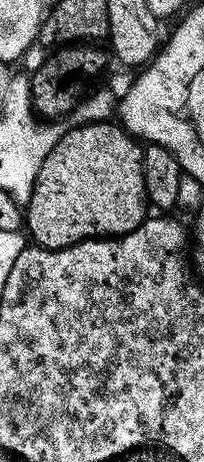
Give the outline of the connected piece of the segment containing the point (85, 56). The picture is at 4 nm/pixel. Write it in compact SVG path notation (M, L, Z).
M73 43L57 48L32 73L32 108L41 118L64 119L71 114L74 106L83 101L89 92L92 80L107 67L110 53L107 48L96 43Z

